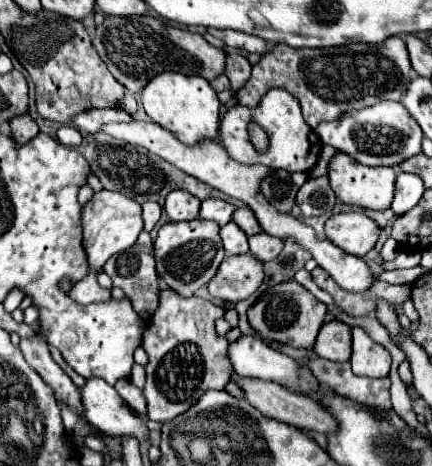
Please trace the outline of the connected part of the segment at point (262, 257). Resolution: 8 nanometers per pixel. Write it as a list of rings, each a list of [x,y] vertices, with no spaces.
[[[259,233],[259,235],[255,235],[255,237],[249,239],[249,249],[251,249],[251,253],[253,253],[259,261],[267,263],[267,261],[273,261],[273,259],[281,253],[281,249],[283,249],[283,239],[271,237],[271,235],[267,235],[267,233]]]

